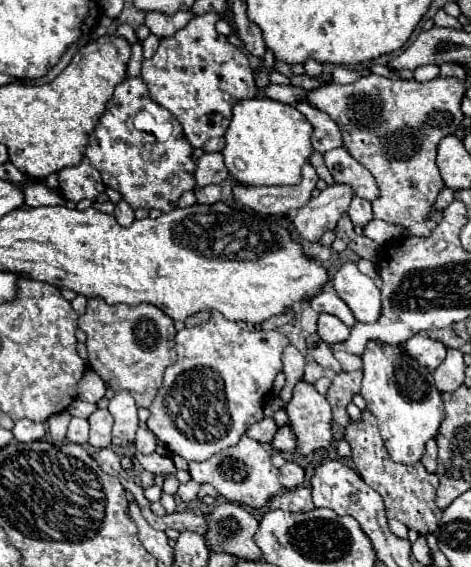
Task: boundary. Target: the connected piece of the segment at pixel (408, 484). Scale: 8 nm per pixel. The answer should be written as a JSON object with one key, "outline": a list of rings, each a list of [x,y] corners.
{"outline":[[[362,411],[362,421],[352,421],[346,427],[344,439],[352,447],[352,461],[356,465],[356,471],[364,479],[364,483],[382,495],[386,505],[386,515],[402,521],[412,531],[426,533],[426,535],[434,533],[438,529],[438,521],[442,515],[442,511],[434,503],[438,477],[426,473],[422,463],[414,463],[414,465],[394,463],[382,443],[378,421],[370,411]]]}

